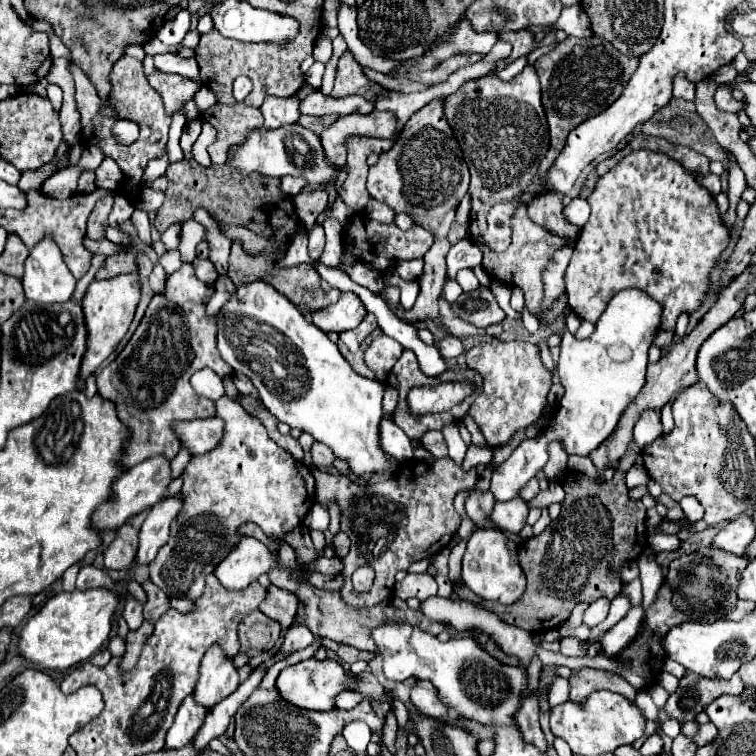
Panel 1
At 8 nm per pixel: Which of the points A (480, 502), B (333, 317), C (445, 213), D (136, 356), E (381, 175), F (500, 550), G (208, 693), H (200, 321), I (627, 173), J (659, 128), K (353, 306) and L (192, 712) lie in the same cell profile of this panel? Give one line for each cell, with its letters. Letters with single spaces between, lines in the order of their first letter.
A
B K
C E
D H
F
G
I
J
L

